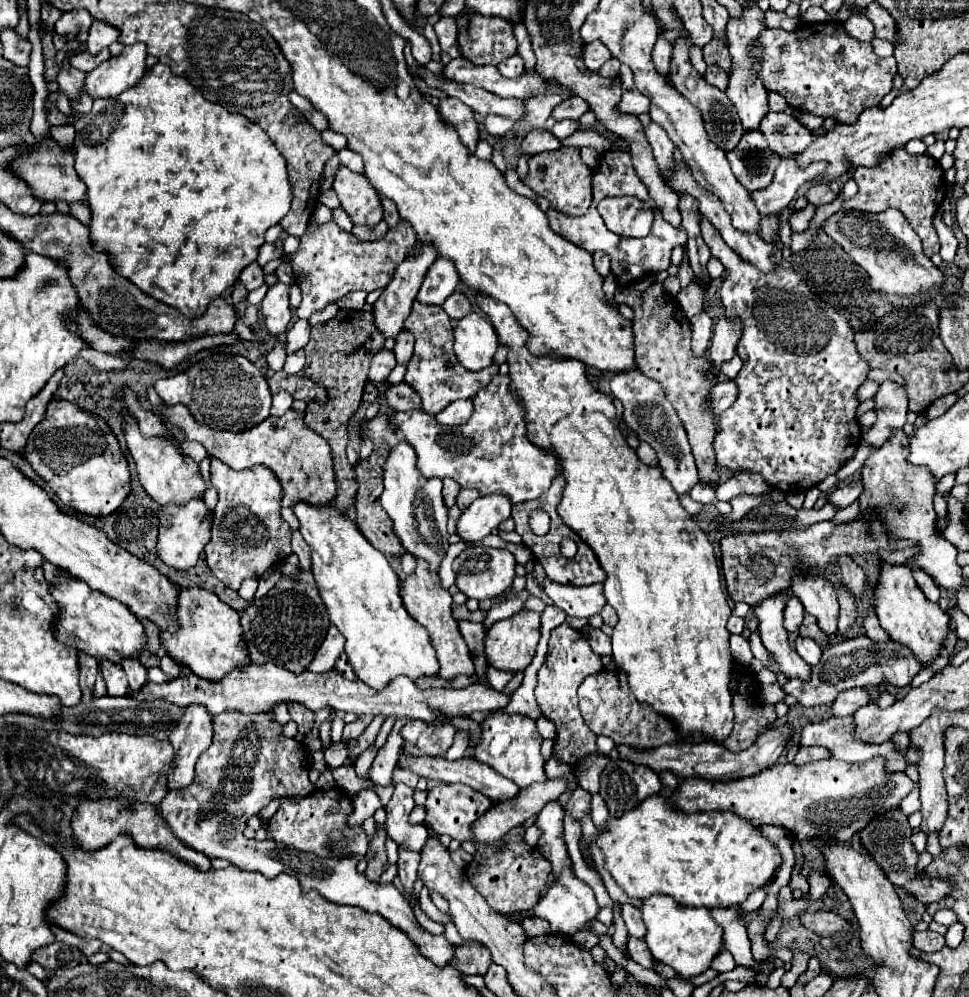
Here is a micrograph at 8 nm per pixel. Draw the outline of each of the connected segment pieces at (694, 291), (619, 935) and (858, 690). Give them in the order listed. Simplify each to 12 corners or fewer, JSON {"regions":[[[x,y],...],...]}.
{"regions":[[[696,279],[676,301],[686,317],[702,311],[704,285]],[[614,902],[614,945],[624,953],[628,929],[621,915],[621,904]],[[866,687],[840,693],[830,705],[832,717],[852,715],[870,701]]]}

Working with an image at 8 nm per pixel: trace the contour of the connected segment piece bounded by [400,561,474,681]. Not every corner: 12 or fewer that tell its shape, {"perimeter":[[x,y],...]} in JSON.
{"perimeter":[[418,561],[400,585],[406,611],[430,633],[440,671],[472,677],[452,595]]}

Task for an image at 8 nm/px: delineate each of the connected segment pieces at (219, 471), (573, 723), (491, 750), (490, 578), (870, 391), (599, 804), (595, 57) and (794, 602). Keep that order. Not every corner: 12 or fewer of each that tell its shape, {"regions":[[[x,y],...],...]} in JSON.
{"regions":[[[210,457],[210,571],[238,591],[292,553],[266,465]],[[552,629],[536,701],[556,725],[556,755],[596,753],[578,687],[602,671],[588,639]],[[492,713],[476,759],[520,789],[546,781],[542,737],[524,715]],[[464,549],[454,559],[458,589],[492,599],[510,589],[516,559],[508,549]],[[864,381],[856,391],[858,401],[872,399],[878,383]],[[600,793],[592,795],[592,821],[598,829],[606,825],[606,801]],[[602,41],[588,43],[584,61],[590,71],[598,71],[612,53]],[[788,599],[784,609],[784,627],[796,633],[802,625],[802,603]]]}

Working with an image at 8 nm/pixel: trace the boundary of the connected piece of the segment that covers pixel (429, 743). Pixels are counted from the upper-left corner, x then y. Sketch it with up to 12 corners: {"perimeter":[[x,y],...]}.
{"perimeter":[[410,721],[402,739],[420,753],[442,757],[454,741],[454,727]]}

